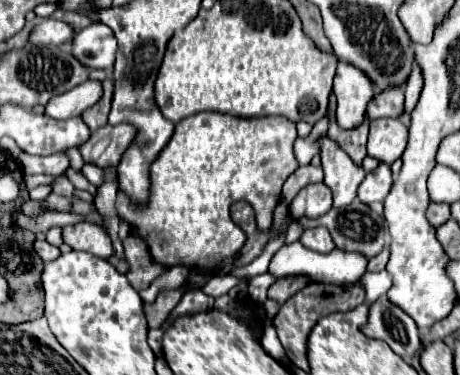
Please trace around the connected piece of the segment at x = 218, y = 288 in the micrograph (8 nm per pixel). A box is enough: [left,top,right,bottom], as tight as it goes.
[206,275,240,297]

